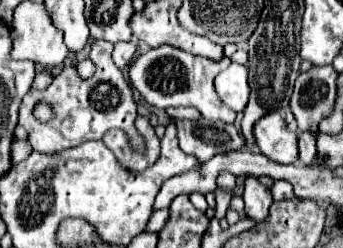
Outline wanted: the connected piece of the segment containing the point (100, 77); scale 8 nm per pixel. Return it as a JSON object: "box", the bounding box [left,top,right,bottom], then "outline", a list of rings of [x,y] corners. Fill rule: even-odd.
{"box":[20,40,138,154],"outline":[[[96,40],[90,52],[90,60],[96,66],[92,78],[82,80],[75,66],[64,67],[54,78],[54,82],[44,90],[30,90],[20,104],[20,124],[28,130],[28,140],[34,150],[44,154],[54,154],[66,148],[74,148],[86,140],[100,140],[104,132],[110,128],[122,128],[134,124],[138,112],[136,102],[132,98],[132,88],[124,74],[112,62],[112,44]],[[100,88],[100,94],[96,94]],[[46,100],[58,112],[58,124],[40,124],[32,116],[32,108],[36,102]]]}

